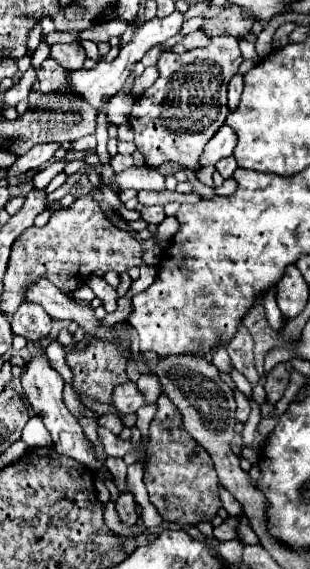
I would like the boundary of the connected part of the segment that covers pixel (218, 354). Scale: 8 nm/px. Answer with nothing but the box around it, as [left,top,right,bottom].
[213,345,231,373]

